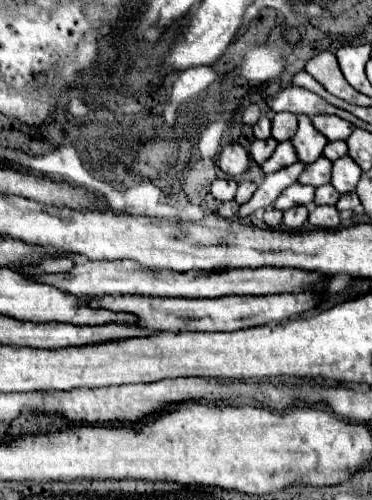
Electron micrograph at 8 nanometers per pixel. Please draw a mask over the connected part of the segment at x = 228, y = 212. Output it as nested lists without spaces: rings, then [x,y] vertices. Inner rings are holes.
[[[229,200],[229,202],[221,202],[221,204],[219,204],[217,214],[219,214],[221,218],[231,220],[231,218],[235,218],[235,216],[237,216],[237,210],[239,210],[239,204],[237,204],[235,200]]]

